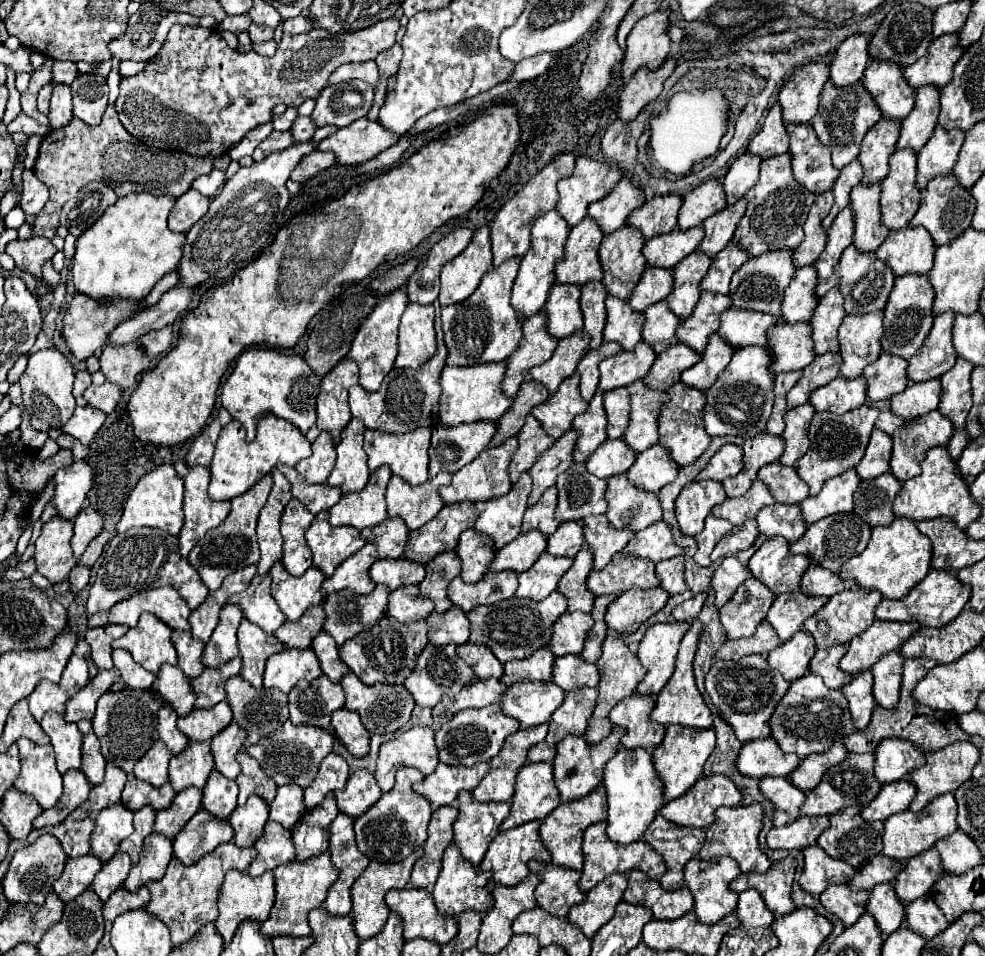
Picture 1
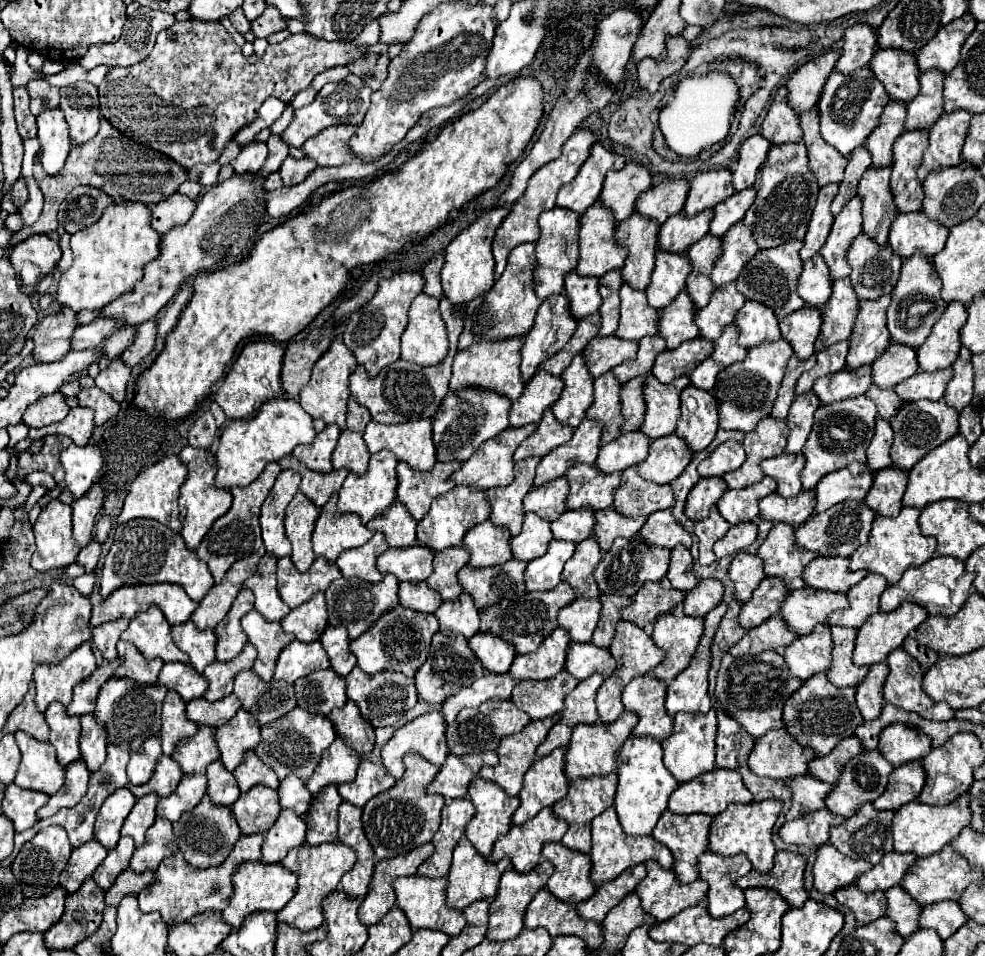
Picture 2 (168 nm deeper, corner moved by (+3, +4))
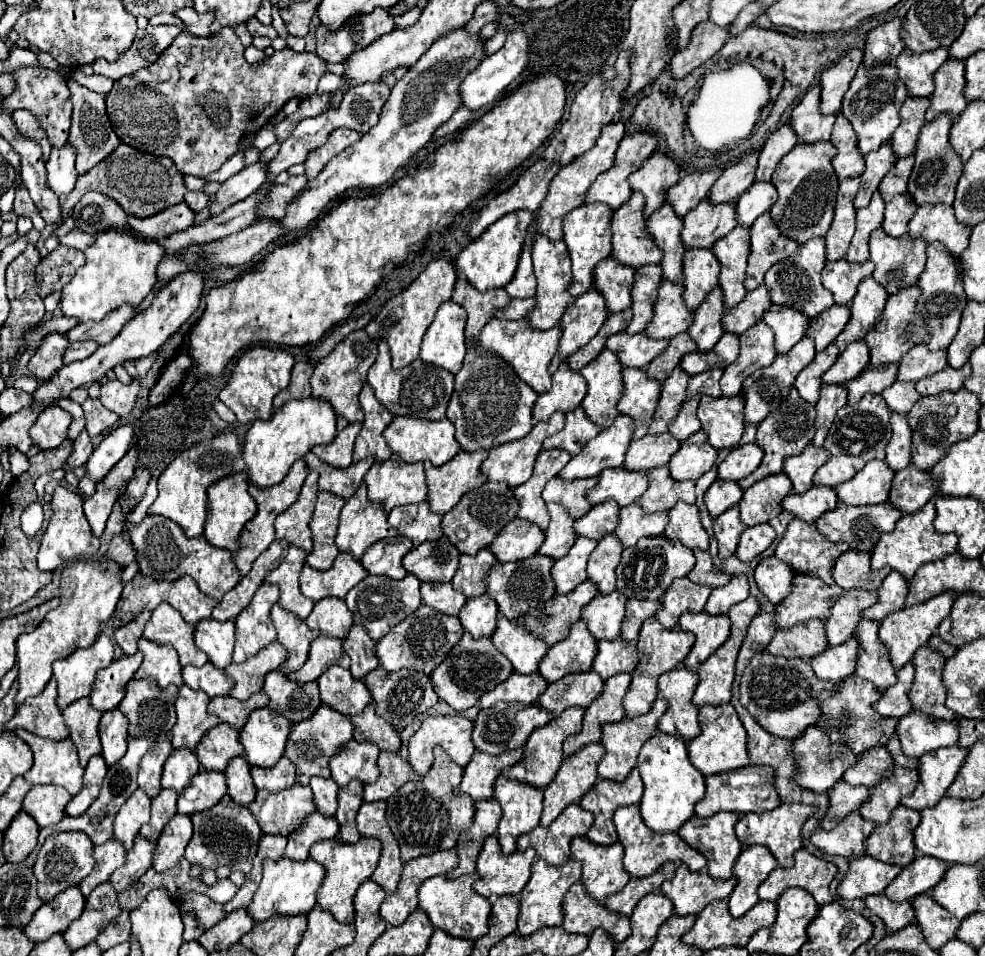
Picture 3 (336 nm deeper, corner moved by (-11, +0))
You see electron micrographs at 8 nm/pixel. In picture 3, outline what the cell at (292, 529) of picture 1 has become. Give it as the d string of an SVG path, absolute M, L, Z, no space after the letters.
M324 491L318 493L316 507L310 519L314 549L306 557L306 563L318 571L330 569L330 565L338 555L338 549L334 545L334 535L336 535L336 525L338 525L338 515L342 505L344 505L344 499Z

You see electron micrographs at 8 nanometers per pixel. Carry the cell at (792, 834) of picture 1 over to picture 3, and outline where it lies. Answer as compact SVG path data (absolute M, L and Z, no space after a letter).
M850 813L832 831L816 829L810 835L810 841L812 841L812 845L816 845L820 851L824 851L828 855L840 855L840 857L852 859L852 857L864 855L862 841L872 833L872 829L874 829L872 821L862 819L858 813Z

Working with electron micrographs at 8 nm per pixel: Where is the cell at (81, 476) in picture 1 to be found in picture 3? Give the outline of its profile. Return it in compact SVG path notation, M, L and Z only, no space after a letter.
M122 425L114 429L108 437L104 437L104 441L90 455L88 463L84 465L86 475L94 483L102 481L110 473L110 469L126 455L130 443L132 443L132 425Z

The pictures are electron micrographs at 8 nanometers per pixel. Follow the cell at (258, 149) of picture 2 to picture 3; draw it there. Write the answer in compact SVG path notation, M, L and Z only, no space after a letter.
M256 161L252 165L246 165L236 175L232 175L228 181L224 181L220 191L214 195L214 201L210 201L210 215L220 215L226 207L258 191L260 185L266 181L266 171L268 171L268 163Z

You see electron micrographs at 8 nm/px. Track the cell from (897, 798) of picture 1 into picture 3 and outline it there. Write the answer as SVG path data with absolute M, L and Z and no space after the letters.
M958 745L936 749L936 753L926 753L924 757L920 757L920 781L912 795L900 799L900 805L916 811L936 805L946 795L946 789L952 785L960 765L964 763L964 757L966 749L960 749Z

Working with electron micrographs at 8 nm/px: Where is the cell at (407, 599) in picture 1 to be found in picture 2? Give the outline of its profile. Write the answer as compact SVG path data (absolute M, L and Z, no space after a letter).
M426 581L400 583L400 605L422 613L434 613L442 605L442 597L426 585Z

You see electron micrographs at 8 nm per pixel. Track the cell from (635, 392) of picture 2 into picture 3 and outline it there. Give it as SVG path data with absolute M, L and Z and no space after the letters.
M680 367L674 369L674 373L662 383L662 391L660 391L660 399L656 405L656 413L652 417L652 423L648 427L648 433L664 433L670 425L670 421L676 417L680 403L684 401L684 389L688 385L688 375L682 373Z

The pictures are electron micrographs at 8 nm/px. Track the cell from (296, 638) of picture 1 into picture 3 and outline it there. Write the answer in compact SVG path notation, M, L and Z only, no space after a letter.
M326 597L314 605L306 625L320 635L344 639L352 627L352 613L348 613L348 607L342 599Z

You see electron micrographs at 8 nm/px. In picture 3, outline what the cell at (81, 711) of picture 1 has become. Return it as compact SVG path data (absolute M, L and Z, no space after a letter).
M136 653L132 657L122 655L110 667L100 669L100 673L96 673L96 679L92 683L90 705L98 711L116 709L124 697L126 683L132 679L140 663L142 663L142 653Z

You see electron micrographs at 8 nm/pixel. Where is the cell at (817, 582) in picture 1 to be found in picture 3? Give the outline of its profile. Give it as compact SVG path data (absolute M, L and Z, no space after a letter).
M850 549L842 553L836 559L832 577L838 587L842 589L866 589L866 591L876 591L884 577L892 569L884 567L880 571L870 571L870 553L860 553L856 549Z

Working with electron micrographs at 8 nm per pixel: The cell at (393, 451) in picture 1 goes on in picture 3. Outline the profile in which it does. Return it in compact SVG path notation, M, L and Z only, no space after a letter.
M394 417L392 423L384 429L382 435L384 435L388 447L392 449L392 453L398 455L400 459L408 461L408 463L430 461L432 465L440 467L440 465L448 463L448 461L460 451L460 445L458 445L458 441L454 439L454 425L452 425L448 419L426 421L426 419Z

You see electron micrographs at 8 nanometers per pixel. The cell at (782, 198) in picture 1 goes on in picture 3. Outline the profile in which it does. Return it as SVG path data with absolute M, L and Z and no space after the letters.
M818 141L818 143L798 143L782 161L778 163L772 185L778 191L778 201L772 205L770 215L772 221L778 225L780 233L788 239L798 243L806 243L814 237L824 237L830 229L834 217L834 201L838 191L838 179L832 171L830 159L834 157L832 143Z

